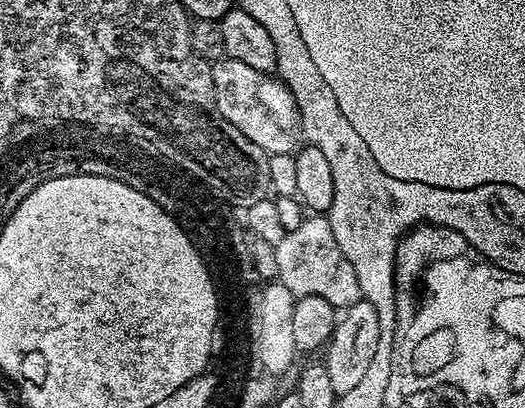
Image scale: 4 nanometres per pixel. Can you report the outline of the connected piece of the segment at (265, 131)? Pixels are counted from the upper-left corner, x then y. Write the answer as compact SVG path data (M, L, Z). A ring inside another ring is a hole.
M224 57L211 64L211 72L217 109L221 109L221 117L225 117L233 129L241 129L253 145L268 155L289 155L296 150L301 139L299 110L293 93L284 83L274 74L253 69L240 59Z

